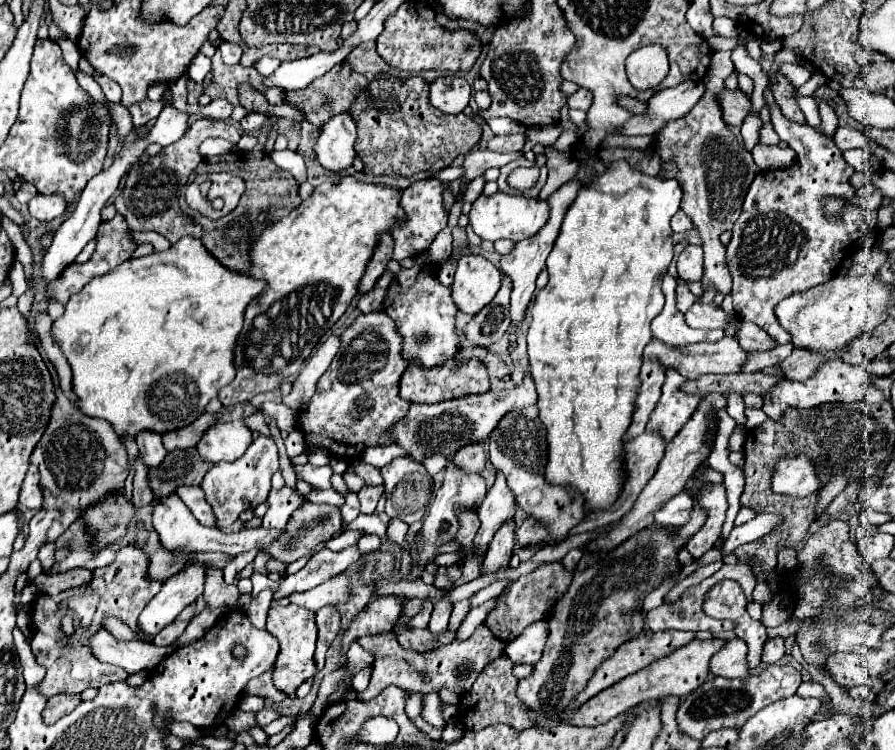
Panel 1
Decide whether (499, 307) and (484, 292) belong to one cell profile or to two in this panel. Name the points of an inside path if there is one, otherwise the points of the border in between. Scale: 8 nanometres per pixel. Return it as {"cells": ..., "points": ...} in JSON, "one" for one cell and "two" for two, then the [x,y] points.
{"cells":"two","points":[[471,316],[476,315],[485,305],[491,303],[500,289]]}

